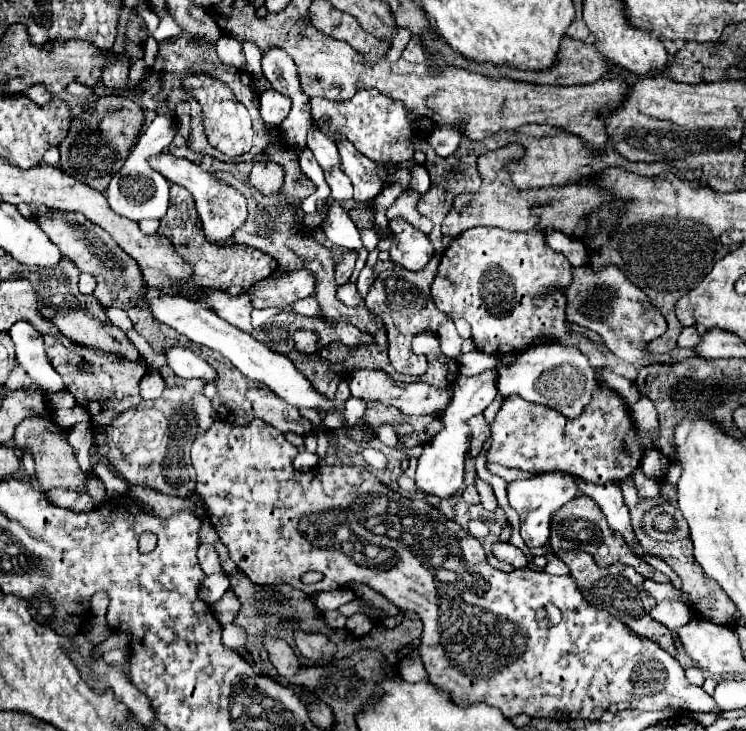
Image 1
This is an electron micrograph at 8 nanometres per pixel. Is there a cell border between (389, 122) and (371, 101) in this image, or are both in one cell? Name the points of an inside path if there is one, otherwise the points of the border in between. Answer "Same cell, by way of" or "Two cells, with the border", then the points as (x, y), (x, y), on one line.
Same cell, by way of (386, 127)

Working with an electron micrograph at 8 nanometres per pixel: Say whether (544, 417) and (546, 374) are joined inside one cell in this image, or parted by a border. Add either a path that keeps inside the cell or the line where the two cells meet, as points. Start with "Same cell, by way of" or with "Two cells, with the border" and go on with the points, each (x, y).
Two cells, with the border (504, 397), (518, 394), (525, 400), (544, 404), (573, 419), (581, 414), (589, 405), (594, 389), (598, 385)

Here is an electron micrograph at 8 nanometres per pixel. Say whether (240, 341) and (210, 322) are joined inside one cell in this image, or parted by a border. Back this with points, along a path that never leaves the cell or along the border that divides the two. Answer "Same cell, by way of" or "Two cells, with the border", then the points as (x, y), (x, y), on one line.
Same cell, by way of (227, 329)

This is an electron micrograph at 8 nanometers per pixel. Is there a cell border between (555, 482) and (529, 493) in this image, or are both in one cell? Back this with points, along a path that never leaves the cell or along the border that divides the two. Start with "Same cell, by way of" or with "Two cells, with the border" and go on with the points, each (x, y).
Same cell, by way of (542, 491)

